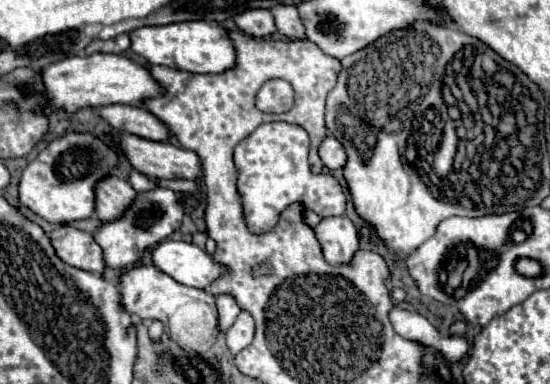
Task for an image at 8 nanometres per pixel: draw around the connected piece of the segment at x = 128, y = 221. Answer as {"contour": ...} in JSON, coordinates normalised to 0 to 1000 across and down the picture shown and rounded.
{"contour":[[[273,492],[262,503],[251,503],[244,529],[225,549],[222,565],[207,576],[189,576],[175,607],[171,628],[182,638],[189,680],[204,701],[233,701],[240,695],[265,648],[276,648],[302,617],[309,617],[327,586],[335,565],[335,534],[331,534],[331,508],[313,497],[313,492]]]}

